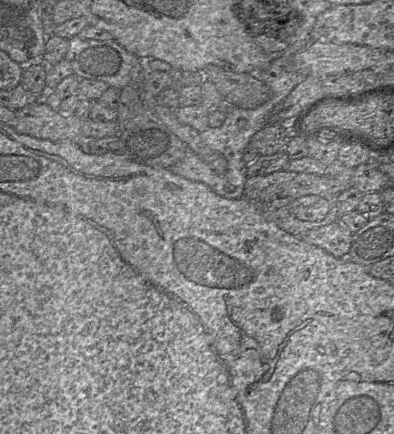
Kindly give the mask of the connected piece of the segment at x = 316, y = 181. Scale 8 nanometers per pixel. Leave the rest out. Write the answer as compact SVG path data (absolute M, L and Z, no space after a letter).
M278 171L247 178L244 199L280 229L293 236L339 221L338 195L322 176L308 173Z

